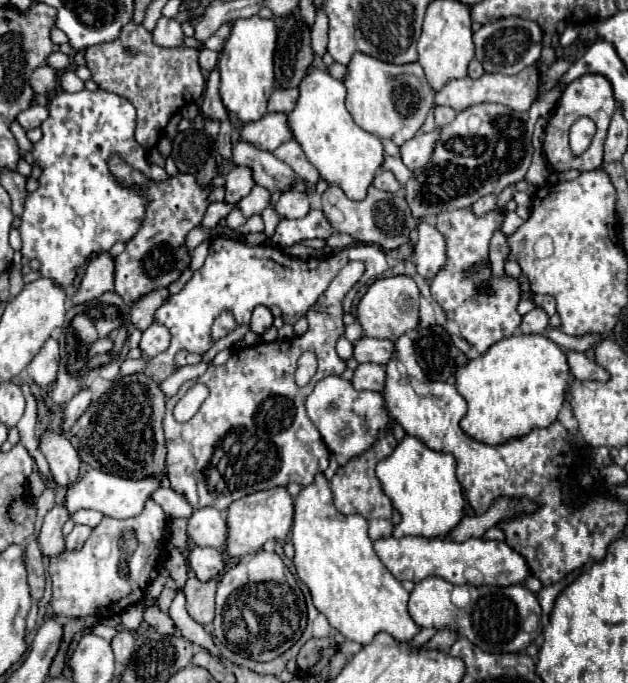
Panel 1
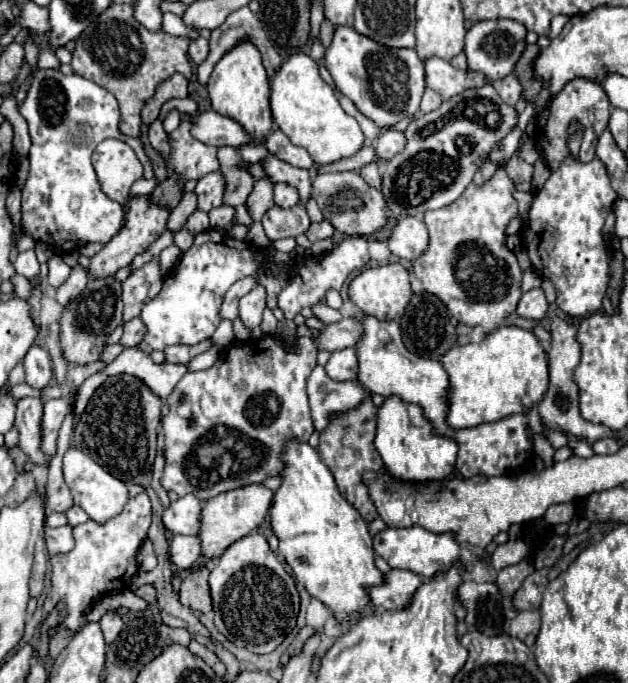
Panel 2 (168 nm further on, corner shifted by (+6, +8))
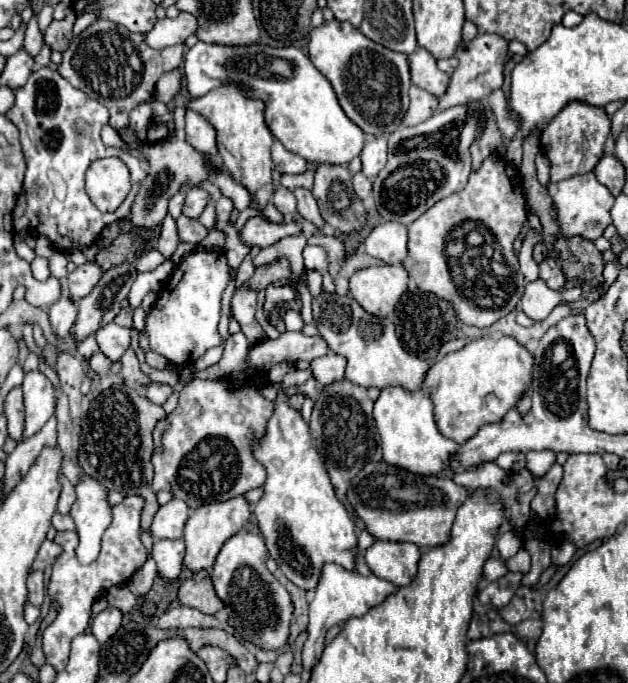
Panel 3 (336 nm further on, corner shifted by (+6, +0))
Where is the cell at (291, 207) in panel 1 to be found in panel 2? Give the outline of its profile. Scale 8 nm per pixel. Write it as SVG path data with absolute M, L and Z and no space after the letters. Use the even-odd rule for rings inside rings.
M274 184L274 202L280 206L280 208L292 208L298 204L298 194L296 194L296 188L290 186L290 184Z

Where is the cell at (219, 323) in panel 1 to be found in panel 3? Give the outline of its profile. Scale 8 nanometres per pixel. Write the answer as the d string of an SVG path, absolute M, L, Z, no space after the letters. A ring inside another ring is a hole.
M280 258L278 262L272 262L272 264L268 264L268 266L256 268L254 276L248 278L242 286L248 286L250 290L260 292L260 290L266 290L270 284L286 278L288 274L290 274L290 264L288 264L286 258Z

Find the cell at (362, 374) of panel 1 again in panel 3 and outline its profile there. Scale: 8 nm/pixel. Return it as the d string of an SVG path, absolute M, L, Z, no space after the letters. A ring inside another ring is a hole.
M328 354L322 358L316 358L310 362L314 378L322 384L328 386L332 382L344 380L344 370L346 370L346 358L340 354Z

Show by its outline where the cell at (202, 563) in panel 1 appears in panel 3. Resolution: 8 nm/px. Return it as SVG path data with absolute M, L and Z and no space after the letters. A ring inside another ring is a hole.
M156 540L154 542L154 550L152 550L152 558L158 564L158 572L160 576L164 576L166 580L176 580L184 568L182 560L184 560L184 540Z

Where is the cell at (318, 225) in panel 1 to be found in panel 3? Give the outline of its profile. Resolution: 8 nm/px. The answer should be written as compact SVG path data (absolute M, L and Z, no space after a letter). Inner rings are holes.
M254 216L250 218L242 232L240 232L240 240L248 246L258 246L258 248L268 248L274 246L278 240L286 238L286 236L298 236L304 232L306 222L304 220L284 220L280 224L266 220L264 216Z

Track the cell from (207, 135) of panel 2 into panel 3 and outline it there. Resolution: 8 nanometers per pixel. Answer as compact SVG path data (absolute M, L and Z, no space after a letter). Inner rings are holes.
M186 110L186 140L202 154L212 158L218 156L214 126L194 110Z

